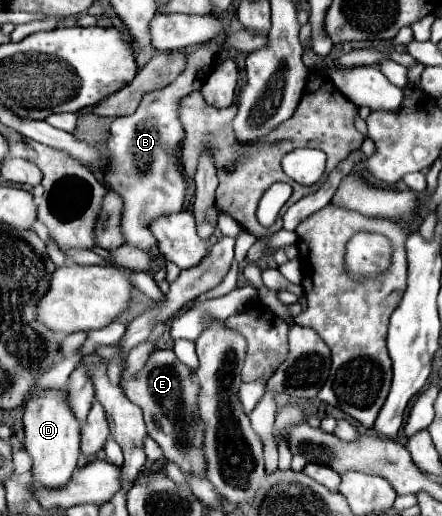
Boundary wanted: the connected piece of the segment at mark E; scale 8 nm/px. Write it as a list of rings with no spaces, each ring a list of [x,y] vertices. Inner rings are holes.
[[[154,351],[144,369],[130,381],[124,383],[126,397],[136,403],[148,427],[148,435],[160,445],[164,459],[176,463],[184,475],[206,477],[206,457],[202,453],[206,425],[198,413],[198,383],[194,373],[186,369],[174,355],[174,351]]]

